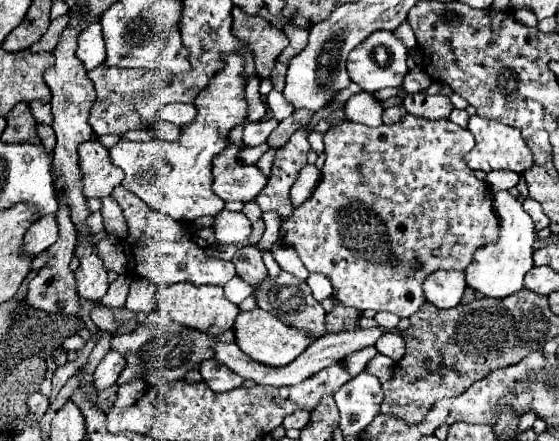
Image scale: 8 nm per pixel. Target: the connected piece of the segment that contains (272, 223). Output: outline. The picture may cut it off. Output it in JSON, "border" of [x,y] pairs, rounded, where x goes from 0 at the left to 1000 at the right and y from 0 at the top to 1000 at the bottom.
{"border":[[[490,478],[474,481],[469,485],[469,497],[474,506],[474,526],[463,544],[462,558],[467,567],[483,567],[487,553],[497,544],[497,528],[503,512],[503,499]]]}

